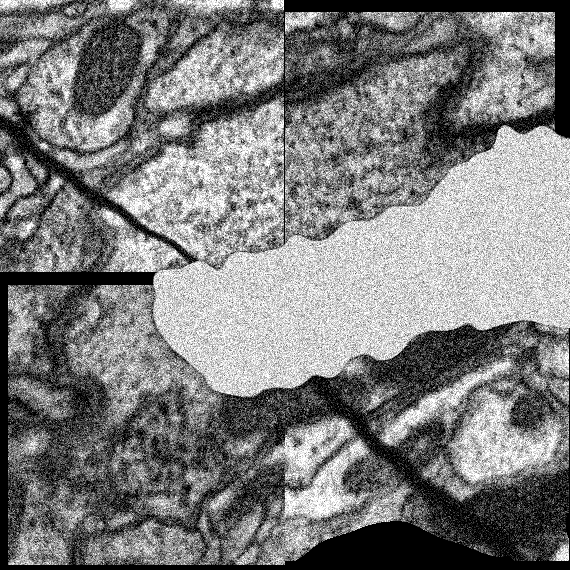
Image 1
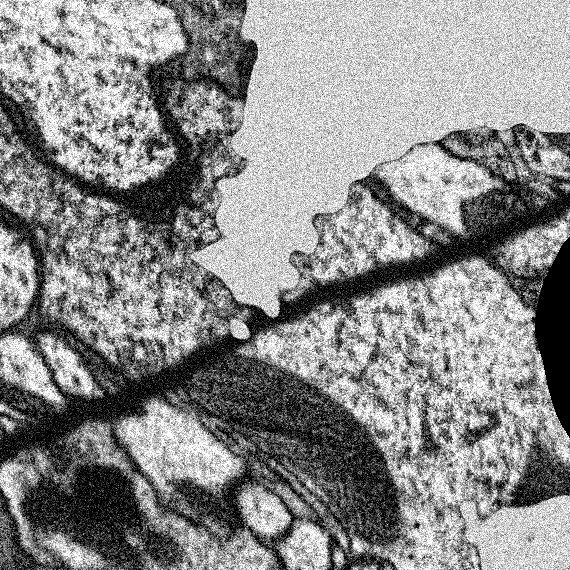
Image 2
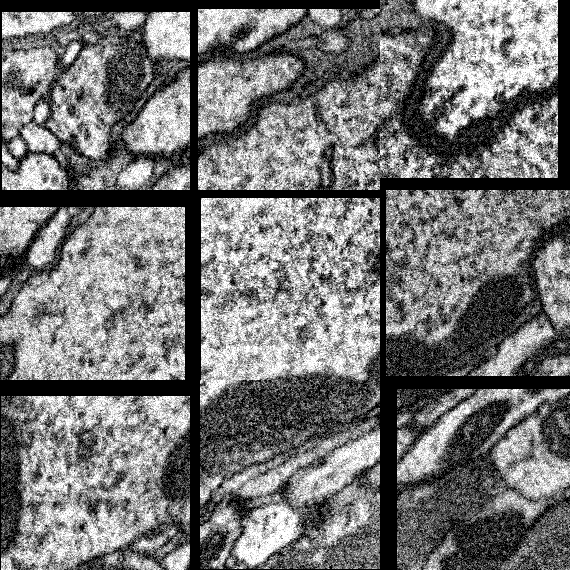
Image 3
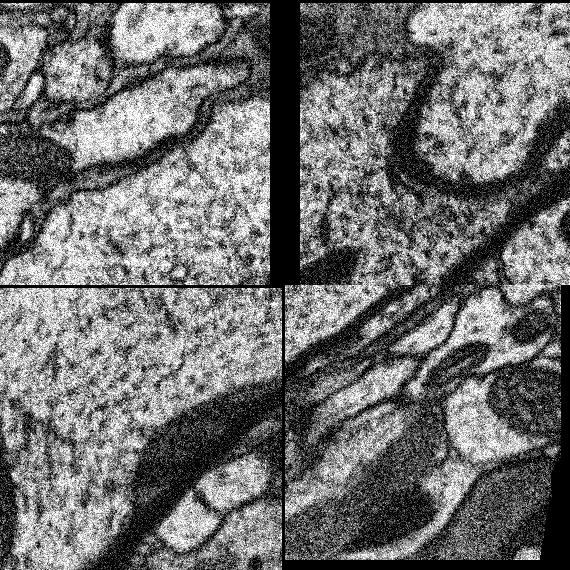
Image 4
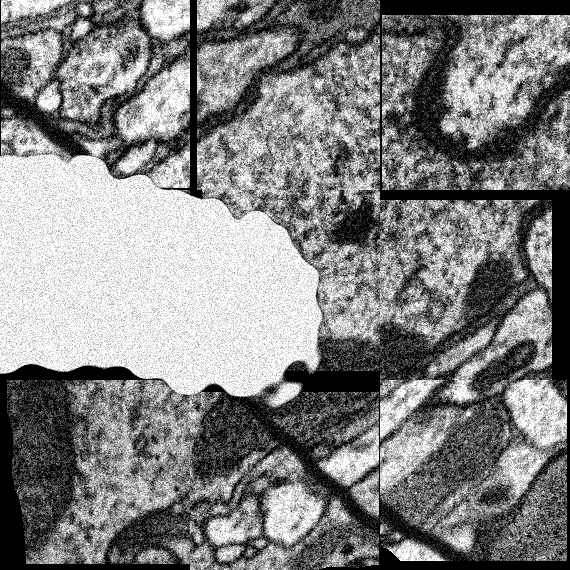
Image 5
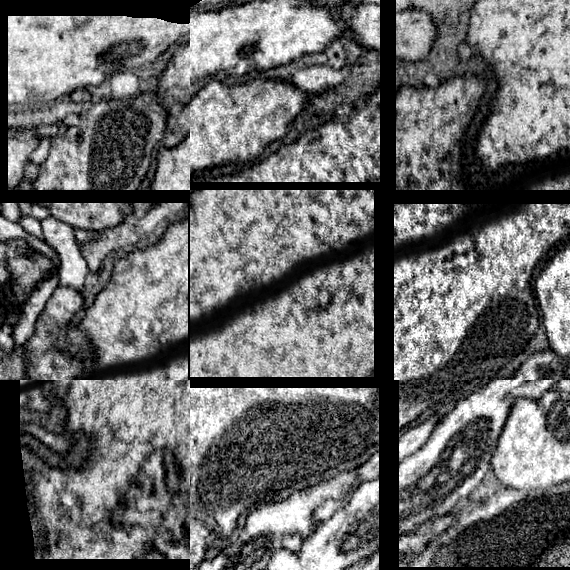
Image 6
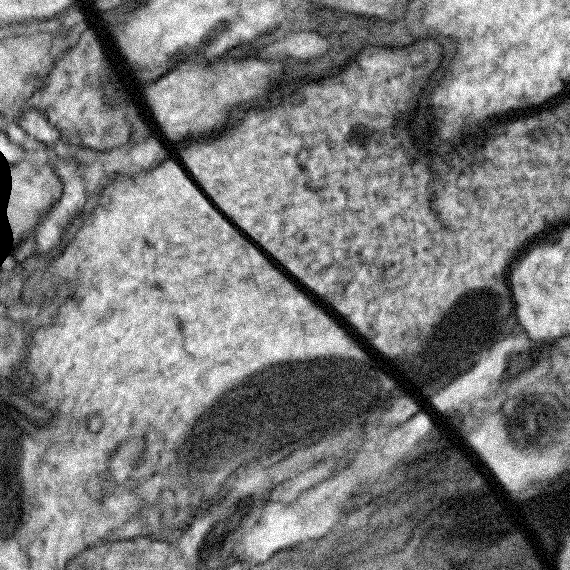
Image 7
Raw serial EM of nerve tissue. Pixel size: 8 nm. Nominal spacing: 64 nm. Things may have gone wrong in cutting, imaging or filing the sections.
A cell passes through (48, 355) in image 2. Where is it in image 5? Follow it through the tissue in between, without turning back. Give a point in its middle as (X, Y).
(455, 356)

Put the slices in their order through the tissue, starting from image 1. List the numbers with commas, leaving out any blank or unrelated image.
1, 6, 7, 3, 5, 4, 2

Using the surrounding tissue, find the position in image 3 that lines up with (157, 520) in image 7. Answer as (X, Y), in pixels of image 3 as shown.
(148, 535)

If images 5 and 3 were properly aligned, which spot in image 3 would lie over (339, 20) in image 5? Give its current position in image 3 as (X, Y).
(329, 56)

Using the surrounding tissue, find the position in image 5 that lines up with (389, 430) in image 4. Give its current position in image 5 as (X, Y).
(455, 420)

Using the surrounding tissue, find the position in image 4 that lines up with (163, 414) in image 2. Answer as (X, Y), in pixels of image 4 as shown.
(314, 405)

